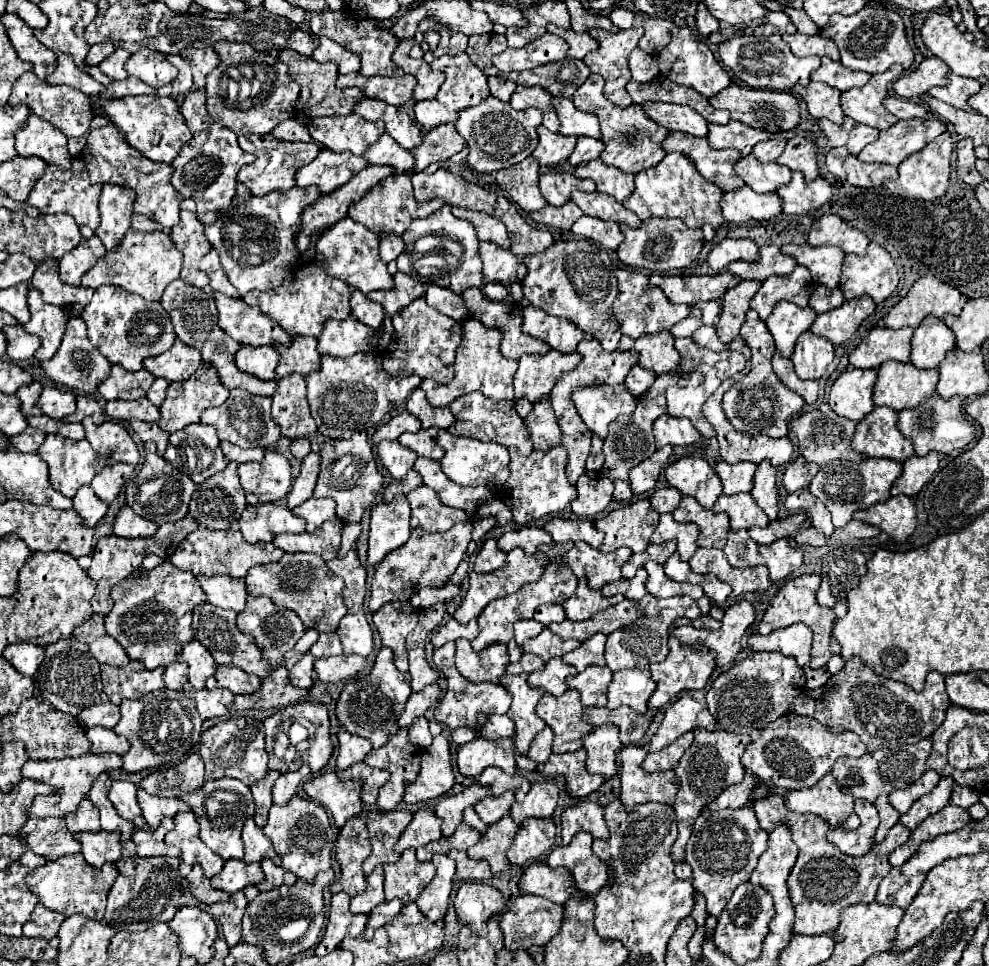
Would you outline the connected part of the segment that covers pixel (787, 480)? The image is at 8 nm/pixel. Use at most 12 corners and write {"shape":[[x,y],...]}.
{"shape":[[802,456],[784,470],[784,488],[800,490],[820,470]]}

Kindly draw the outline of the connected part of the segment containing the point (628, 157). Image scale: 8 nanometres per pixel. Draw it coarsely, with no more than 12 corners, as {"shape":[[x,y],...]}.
{"shape":[[598,74],[572,96],[600,118],[600,160],[628,174],[656,166],[668,128],[618,108]]}

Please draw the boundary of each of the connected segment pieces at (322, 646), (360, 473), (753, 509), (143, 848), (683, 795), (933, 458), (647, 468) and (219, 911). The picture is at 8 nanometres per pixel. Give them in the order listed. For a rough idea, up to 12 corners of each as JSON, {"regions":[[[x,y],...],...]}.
{"regions":[[[322,632],[310,648],[316,658],[342,654],[336,632]],[[366,434],[326,440],[314,496],[358,522],[384,482]],[[750,492],[722,494],[714,512],[730,516],[732,530],[768,524]],[[166,828],[132,834],[138,856],[180,856],[164,842]],[[694,730],[676,766],[674,862],[700,810],[740,784],[750,736]],[[938,454],[910,456],[892,496],[914,496],[938,470]],[[672,446],[656,450],[648,460],[632,468],[634,494],[654,488]],[[244,892],[210,906],[224,938],[236,946],[242,938]]]}

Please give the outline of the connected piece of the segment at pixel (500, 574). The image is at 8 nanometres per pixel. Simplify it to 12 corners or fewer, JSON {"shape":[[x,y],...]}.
{"shape":[[508,552],[500,570],[472,572],[454,612],[468,624],[488,602],[544,576],[544,552]]}

